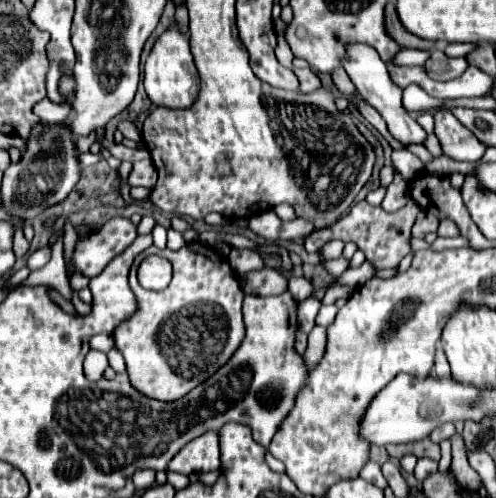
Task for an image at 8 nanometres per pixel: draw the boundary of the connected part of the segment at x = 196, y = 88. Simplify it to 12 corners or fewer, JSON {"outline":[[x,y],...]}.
{"outline":[[176,23],[144,67],[152,103],[188,109],[200,93],[188,33]]}

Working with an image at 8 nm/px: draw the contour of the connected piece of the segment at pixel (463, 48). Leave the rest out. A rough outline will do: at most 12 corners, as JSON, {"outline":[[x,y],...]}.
{"outline":[[454,43],[444,49],[450,57],[466,57],[476,45]]}

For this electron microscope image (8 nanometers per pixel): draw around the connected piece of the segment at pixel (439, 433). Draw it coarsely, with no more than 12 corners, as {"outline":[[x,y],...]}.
{"outline":[[454,423],[438,427],[430,435],[434,443],[450,439],[456,433]]}

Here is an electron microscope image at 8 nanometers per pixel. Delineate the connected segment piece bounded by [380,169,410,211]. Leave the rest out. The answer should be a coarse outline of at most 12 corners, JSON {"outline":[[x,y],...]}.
{"outline":[[394,169],[380,207],[406,205],[410,199],[404,177]]}

